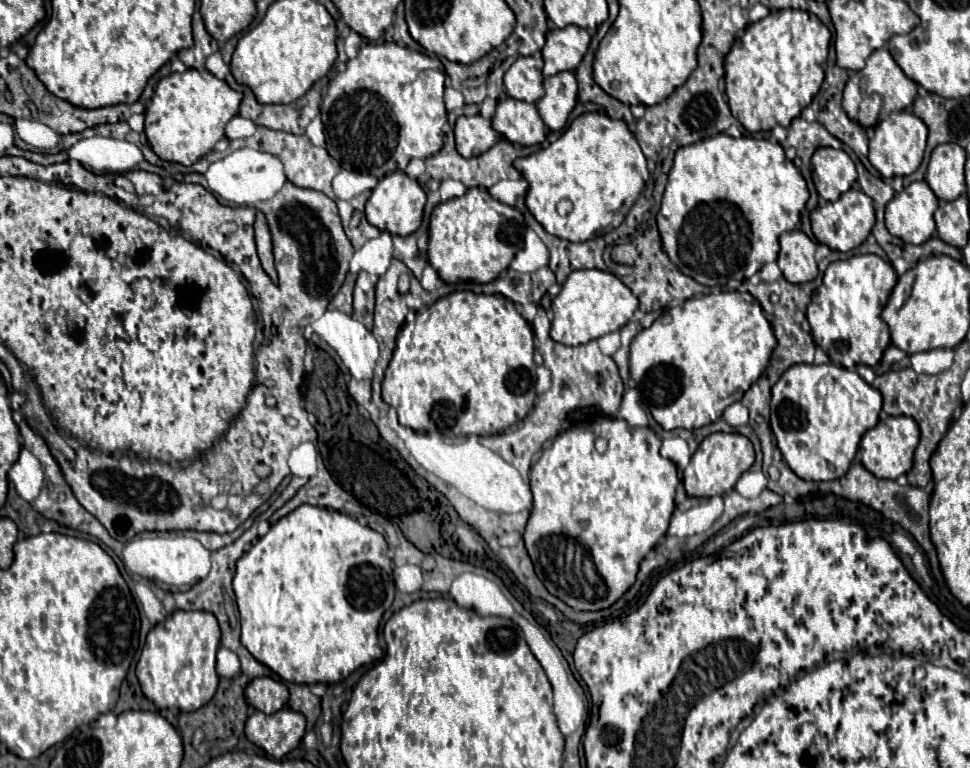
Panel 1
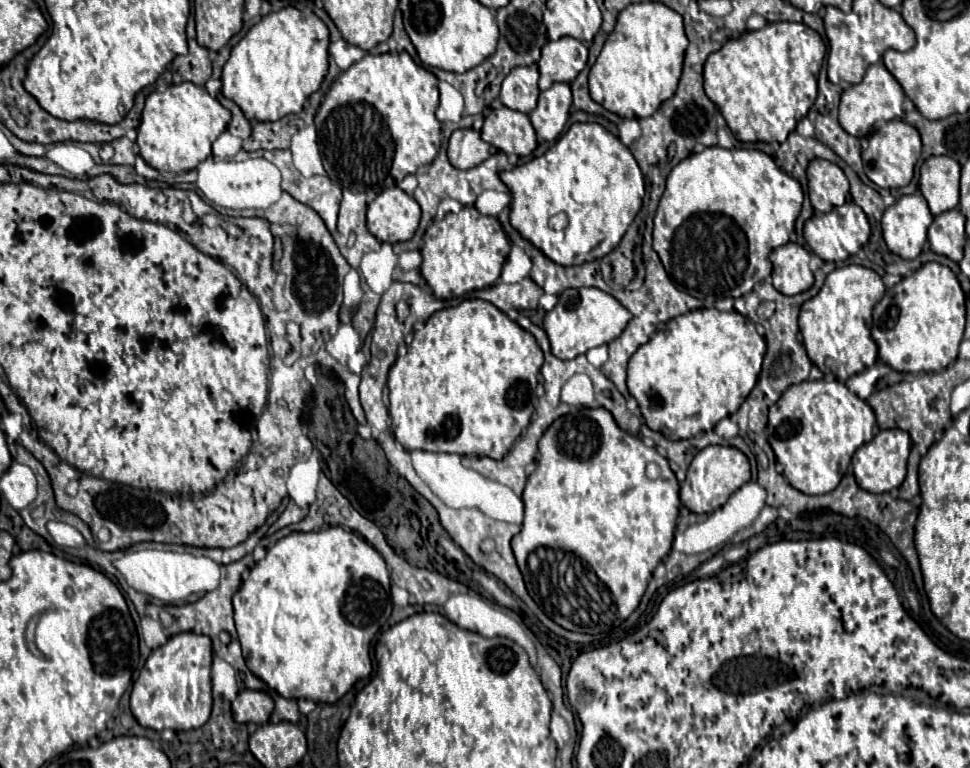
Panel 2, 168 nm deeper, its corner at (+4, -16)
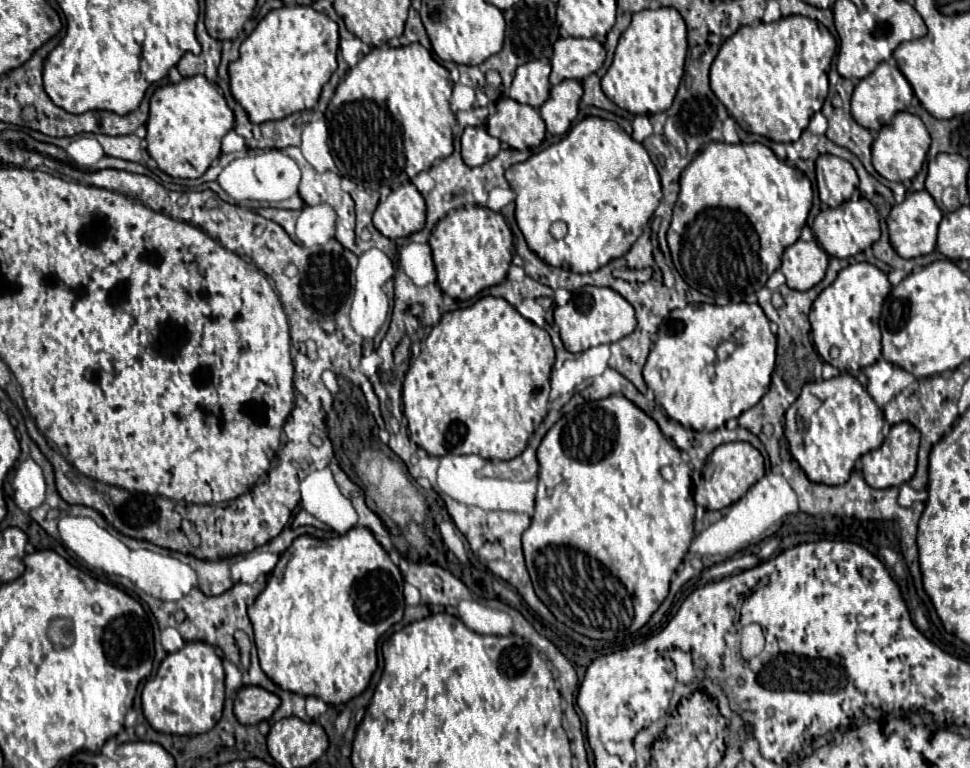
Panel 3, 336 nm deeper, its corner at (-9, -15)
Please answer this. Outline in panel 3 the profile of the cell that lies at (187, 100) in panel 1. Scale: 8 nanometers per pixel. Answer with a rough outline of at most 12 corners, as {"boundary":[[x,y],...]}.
{"boundary":[[204,75],[154,91],[146,149],[182,179],[206,173],[234,113]]}

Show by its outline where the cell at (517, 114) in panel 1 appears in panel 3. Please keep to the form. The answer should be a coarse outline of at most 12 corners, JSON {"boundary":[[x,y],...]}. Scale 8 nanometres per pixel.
{"boundary":[[496,101],[488,133],[512,149],[534,149],[546,125],[538,109]]}

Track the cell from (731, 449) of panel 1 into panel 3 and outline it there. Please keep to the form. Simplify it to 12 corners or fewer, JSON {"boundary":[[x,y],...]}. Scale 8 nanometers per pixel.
{"boundary":[[746,441],[722,443],[702,469],[694,501],[736,503],[764,477],[762,453]]}

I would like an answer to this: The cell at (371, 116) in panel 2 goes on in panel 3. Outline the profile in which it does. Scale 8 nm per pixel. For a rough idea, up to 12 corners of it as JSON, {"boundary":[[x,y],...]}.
{"boundary":[[374,47],[326,111],[338,173],[398,189],[452,153],[450,71]]}

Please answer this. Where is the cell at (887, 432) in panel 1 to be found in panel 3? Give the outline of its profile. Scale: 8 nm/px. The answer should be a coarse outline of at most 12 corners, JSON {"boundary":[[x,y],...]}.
{"boundary":[[892,425],[882,447],[862,455],[870,487],[908,483],[920,431]]}

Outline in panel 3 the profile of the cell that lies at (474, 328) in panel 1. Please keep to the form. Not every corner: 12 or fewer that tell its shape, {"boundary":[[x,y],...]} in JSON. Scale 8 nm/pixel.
{"boundary":[[506,299],[444,313],[404,379],[428,455],[512,459],[550,335]]}

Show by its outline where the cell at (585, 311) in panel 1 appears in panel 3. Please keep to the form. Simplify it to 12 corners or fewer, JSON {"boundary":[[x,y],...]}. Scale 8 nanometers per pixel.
{"boundary":[[582,287],[554,309],[570,353],[636,329],[632,305],[610,287]]}

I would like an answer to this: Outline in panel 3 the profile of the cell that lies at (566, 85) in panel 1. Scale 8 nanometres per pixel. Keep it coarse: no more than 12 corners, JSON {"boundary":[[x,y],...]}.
{"boundary":[[582,83],[550,89],[540,115],[548,133],[564,135],[578,115]]}

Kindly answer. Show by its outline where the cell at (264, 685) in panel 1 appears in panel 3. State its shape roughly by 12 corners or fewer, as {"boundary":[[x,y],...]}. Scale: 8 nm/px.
{"boundary":[[244,685],[234,699],[242,725],[270,719],[278,695]]}

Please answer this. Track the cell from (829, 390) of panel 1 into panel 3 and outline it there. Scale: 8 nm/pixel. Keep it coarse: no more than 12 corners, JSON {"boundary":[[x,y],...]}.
{"boundary":[[854,375],[804,385],[784,435],[810,481],[842,485],[882,445]]}

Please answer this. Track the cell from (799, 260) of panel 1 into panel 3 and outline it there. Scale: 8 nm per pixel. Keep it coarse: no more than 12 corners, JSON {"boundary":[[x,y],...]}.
{"boundary":[[798,239],[782,253],[790,289],[822,281],[828,255],[816,241]]}

